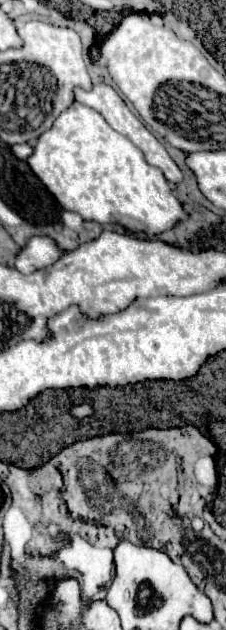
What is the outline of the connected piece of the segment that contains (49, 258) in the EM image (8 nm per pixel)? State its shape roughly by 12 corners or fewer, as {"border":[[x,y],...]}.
{"border":[[34,236],[16,256],[16,270],[32,274],[52,266],[62,250]]}

